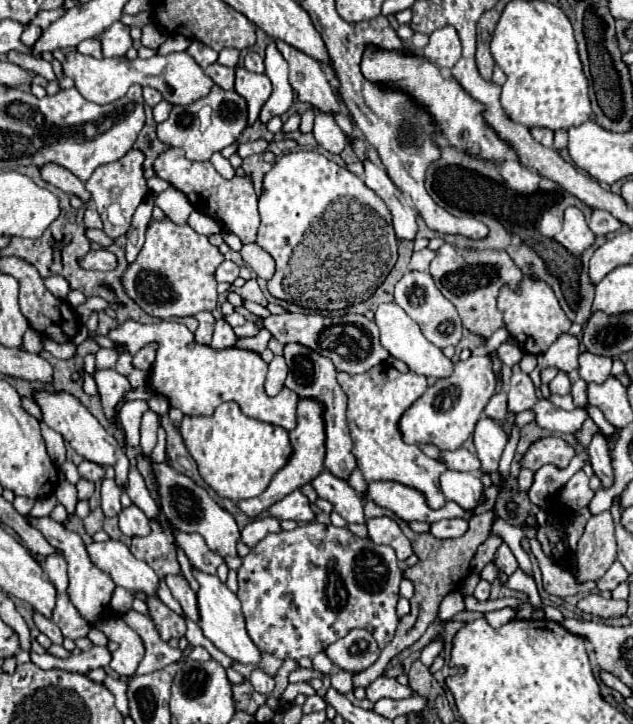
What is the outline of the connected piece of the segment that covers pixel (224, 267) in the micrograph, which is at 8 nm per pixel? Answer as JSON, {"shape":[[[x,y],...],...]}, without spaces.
{"shape":[[[224,261],[218,269],[216,269],[216,281],[226,281],[226,283],[234,283],[238,279],[240,267],[234,261]]]}

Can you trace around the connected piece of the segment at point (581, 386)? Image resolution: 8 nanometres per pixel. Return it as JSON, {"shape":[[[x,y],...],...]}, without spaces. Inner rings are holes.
{"shape":[[[578,379],[576,383],[572,383],[572,397],[574,397],[574,405],[578,409],[586,409],[588,407],[586,387],[588,387],[588,383],[584,383],[584,379]]]}

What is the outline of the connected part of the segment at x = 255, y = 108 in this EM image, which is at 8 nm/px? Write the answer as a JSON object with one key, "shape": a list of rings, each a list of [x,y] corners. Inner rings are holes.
{"shape":[[[236,67],[236,85],[234,91],[246,99],[248,105],[248,125],[258,121],[262,105],[268,101],[272,93],[272,83],[266,75],[252,73],[244,67]]]}

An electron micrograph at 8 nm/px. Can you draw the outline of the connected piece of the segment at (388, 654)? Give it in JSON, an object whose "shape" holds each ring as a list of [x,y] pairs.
{"shape":[[[364,501],[364,513],[366,513],[366,519],[382,517],[382,515],[394,519],[400,525],[400,529],[404,531],[404,535],[410,539],[412,549],[414,549],[414,553],[418,555],[420,561],[414,567],[408,567],[404,571],[404,577],[408,577],[414,583],[414,589],[416,589],[414,591],[414,603],[418,605],[418,617],[416,617],[416,623],[414,623],[414,627],[410,631],[404,631],[406,627],[400,625],[400,629],[396,631],[396,637],[382,649],[382,657],[378,657],[378,661],[372,667],[368,667],[366,671],[354,675],[354,687],[368,687],[368,683],[372,683],[374,679],[378,679],[384,673],[384,669],[390,663],[390,659],[396,657],[400,651],[408,649],[410,645],[414,645],[424,635],[424,631],[428,629],[428,625],[438,619],[440,601],[448,593],[456,591],[458,585],[460,585],[458,581],[470,573],[470,561],[474,559],[476,549],[488,539],[490,527],[492,527],[492,511],[486,511],[482,515],[476,515],[476,517],[470,519],[470,529],[468,529],[468,533],[464,537],[458,537],[458,539],[438,539],[432,533],[414,533],[402,519],[398,519],[396,515],[392,515],[392,511],[376,507],[376,503],[372,503],[372,501]]]}

